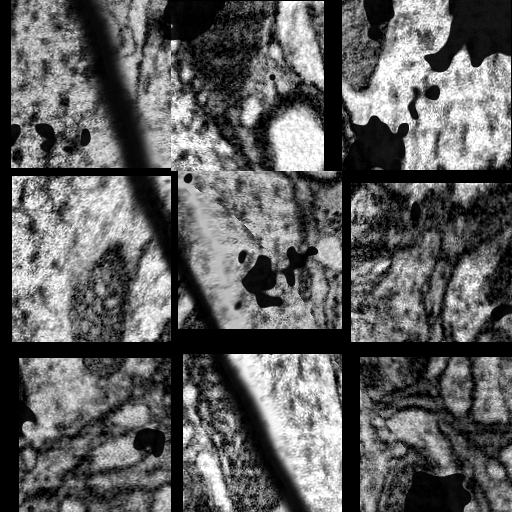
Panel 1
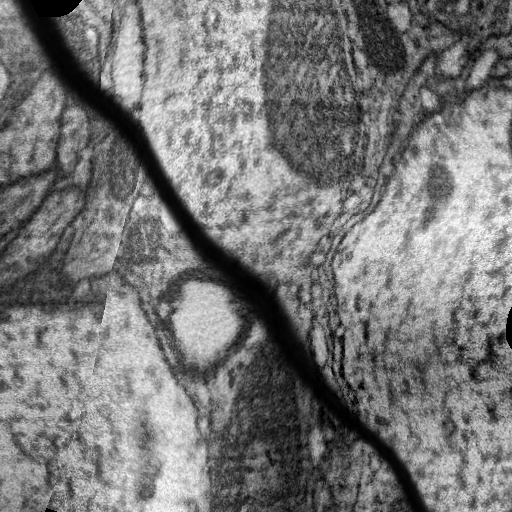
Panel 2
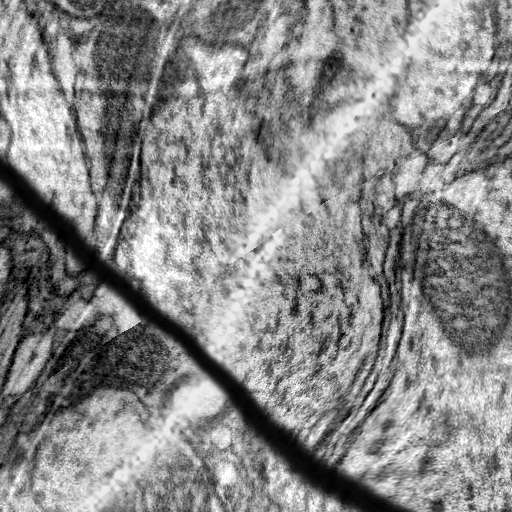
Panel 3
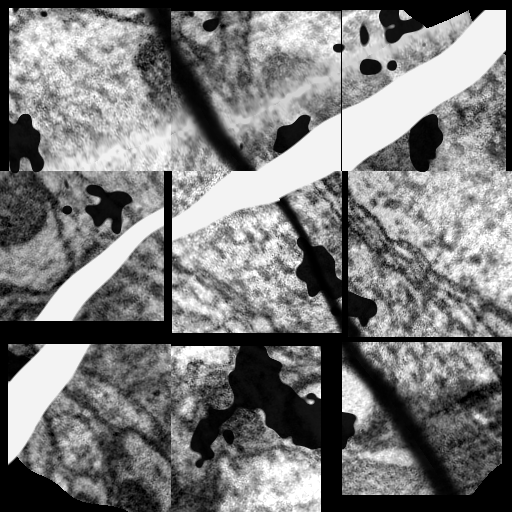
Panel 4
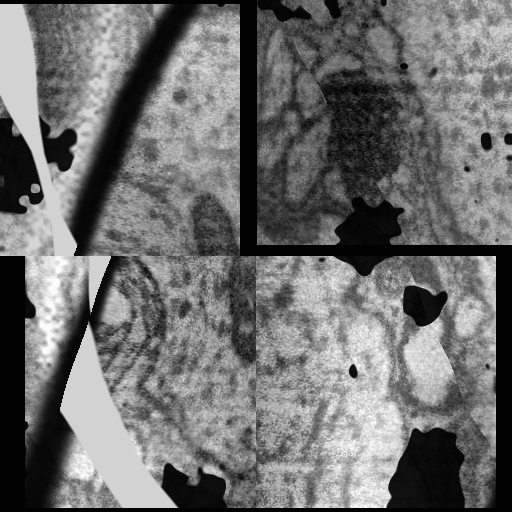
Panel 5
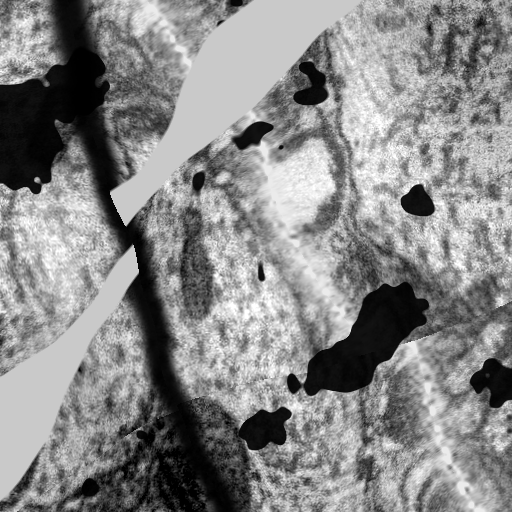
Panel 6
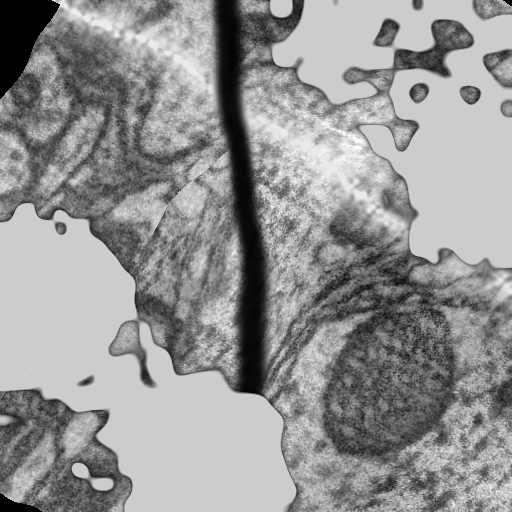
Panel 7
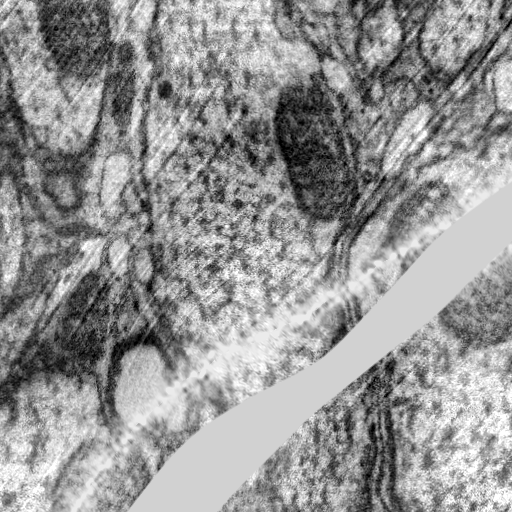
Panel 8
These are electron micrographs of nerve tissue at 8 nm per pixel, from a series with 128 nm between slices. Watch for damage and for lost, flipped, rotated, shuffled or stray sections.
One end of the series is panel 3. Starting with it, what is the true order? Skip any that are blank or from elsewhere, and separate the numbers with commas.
3, 7, 8, 4, 1, 2, 6, 5

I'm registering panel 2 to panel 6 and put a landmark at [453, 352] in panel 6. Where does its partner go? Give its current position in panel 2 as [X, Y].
[95, 186]

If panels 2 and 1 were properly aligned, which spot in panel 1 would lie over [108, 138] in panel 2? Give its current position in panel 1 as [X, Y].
[404, 400]

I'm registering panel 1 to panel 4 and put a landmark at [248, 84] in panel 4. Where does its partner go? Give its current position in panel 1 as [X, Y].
[139, 369]

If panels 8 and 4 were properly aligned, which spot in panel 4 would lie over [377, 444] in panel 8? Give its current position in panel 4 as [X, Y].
[464, 308]

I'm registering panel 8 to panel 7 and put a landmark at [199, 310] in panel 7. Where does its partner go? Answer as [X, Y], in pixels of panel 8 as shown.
[159, 325]

